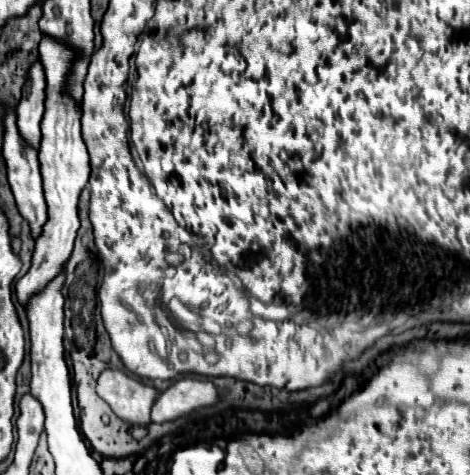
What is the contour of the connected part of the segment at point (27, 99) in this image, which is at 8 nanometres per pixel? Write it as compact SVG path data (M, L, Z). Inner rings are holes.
M37 60L29 70L29 78L23 86L23 96L17 104L17 126L29 142L29 146L39 148L41 142L41 118L45 112L45 70Z

